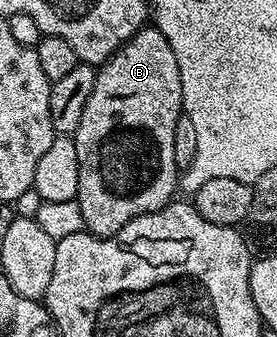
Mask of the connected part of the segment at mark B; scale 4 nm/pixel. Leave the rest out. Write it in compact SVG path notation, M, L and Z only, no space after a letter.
M154 26L140 28L133 38L129 38L117 51L101 65L98 65L95 81L93 82L93 94L89 94L89 102L85 102L85 114L81 114L81 122L73 133L73 139L77 146L77 163L81 166L81 182L77 182L76 202L79 203L79 213L83 219L83 226L92 236L112 236L117 234L133 218L143 216L146 212L156 212L164 208L166 204L172 203L171 196L181 184L181 170L173 158L173 130L177 130L177 122L180 116L184 115L183 95L181 94L181 74L177 70L177 58L173 58L173 46L161 34L161 30Z

